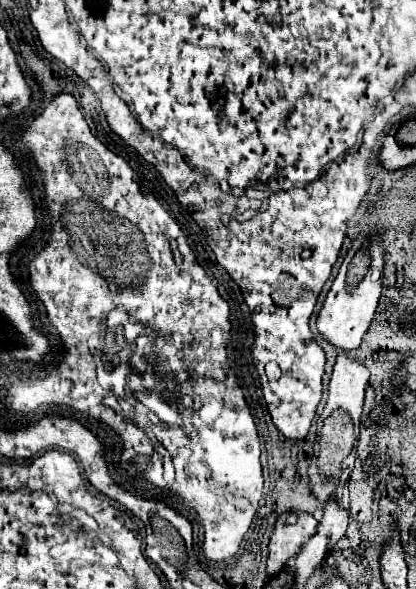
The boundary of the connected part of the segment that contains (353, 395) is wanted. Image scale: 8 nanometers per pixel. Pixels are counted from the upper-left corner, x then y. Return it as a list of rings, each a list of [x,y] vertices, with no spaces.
[[[341,349],[333,367],[329,397],[321,417],[325,419],[333,409],[345,409],[353,419],[361,419],[369,375],[369,369],[363,367],[361,361],[349,359],[347,351]]]

